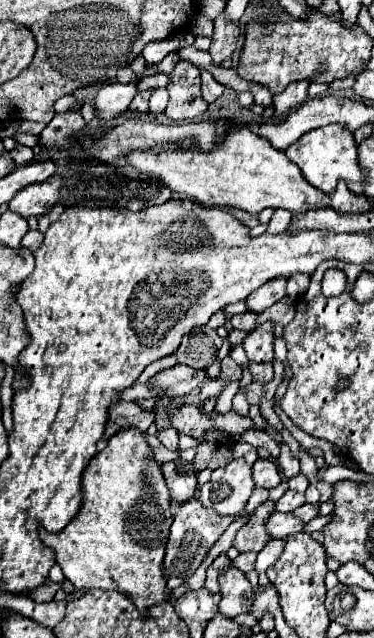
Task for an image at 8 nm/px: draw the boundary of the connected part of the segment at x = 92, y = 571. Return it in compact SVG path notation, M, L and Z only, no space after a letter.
M139 429L119 431L109 439L109 445L91 459L83 473L83 507L77 517L57 535L41 529L41 541L55 551L57 563L75 589L115 589L129 597L143 617L149 617L149 607L169 601L173 593L167 589L163 575L165 545L173 521L169 507L169 489L161 477L159 463L151 459L151 447L143 433Z

